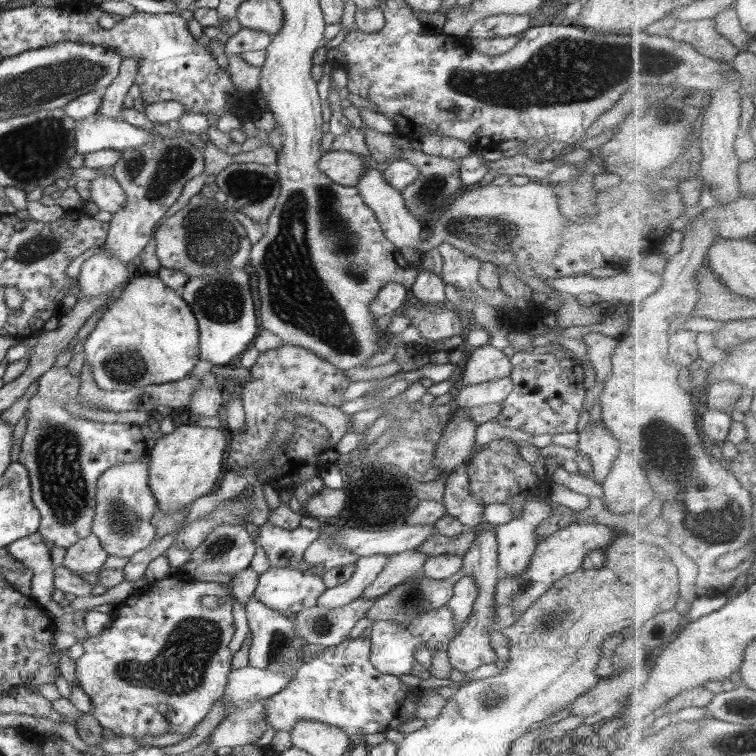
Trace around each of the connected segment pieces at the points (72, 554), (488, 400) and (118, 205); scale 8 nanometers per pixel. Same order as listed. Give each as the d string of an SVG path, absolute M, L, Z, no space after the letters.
M90 533L66 549L63 565L74 575L82 572L99 573L103 570L107 555L107 551L101 547L99 538Z
M504 377L480 384L464 385L454 400L458 407L467 410L488 404L501 404L512 389L512 379Z
M100 173L90 181L90 201L95 202L100 209L116 213L126 205L126 192L120 183L110 173Z

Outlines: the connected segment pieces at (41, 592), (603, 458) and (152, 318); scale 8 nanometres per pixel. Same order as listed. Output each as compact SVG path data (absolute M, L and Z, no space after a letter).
M36 532L6 547L12 557L20 561L32 571L32 580L27 588L27 593L36 602L51 622L55 622L64 614L63 607L52 599L52 592L56 590L54 564L50 558L50 550L44 544L43 536Z
M592 422L579 433L578 448L584 452L593 466L592 479L598 484L606 479L612 469L614 459L620 453L619 442L602 422L591 426Z
M156 274L131 278L84 342L84 362L105 391L166 384L192 374L200 357L199 327L190 306Z

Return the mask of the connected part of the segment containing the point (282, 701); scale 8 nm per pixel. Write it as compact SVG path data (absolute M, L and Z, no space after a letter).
M358 637L346 639L337 646L326 647L316 656L312 655L308 660L304 658L296 669L296 677L292 679L284 690L274 696L264 699L266 705L266 721L275 731L290 729L296 725L296 721L310 719L333 727L341 728L346 734L376 734L386 733L389 730L398 729L402 722L408 722L414 718L414 712L424 691L420 687L406 685L399 676L382 675L370 662L371 642L370 637Z

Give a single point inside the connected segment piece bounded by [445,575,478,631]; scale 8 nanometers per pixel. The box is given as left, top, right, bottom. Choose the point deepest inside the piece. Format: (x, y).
(461, 603)

